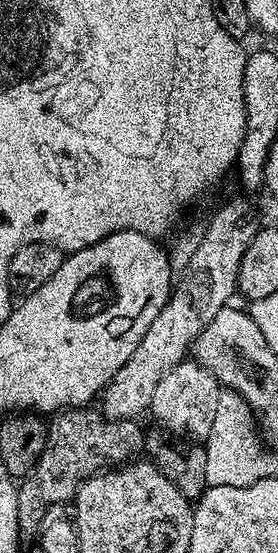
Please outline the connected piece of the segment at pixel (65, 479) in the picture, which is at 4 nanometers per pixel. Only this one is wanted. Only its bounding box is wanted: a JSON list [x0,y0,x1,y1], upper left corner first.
[16,408,146,535]

